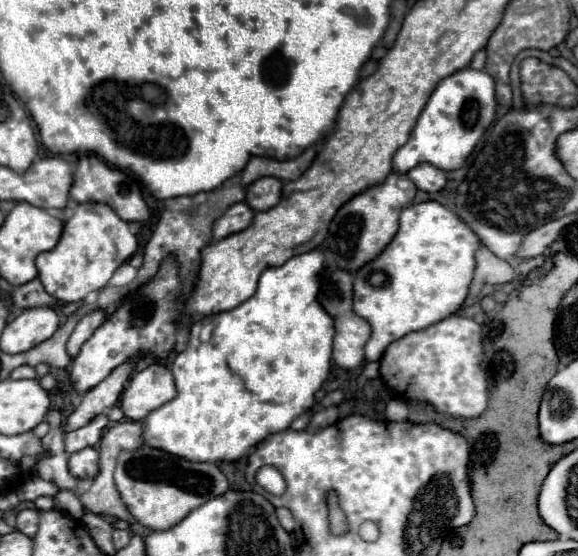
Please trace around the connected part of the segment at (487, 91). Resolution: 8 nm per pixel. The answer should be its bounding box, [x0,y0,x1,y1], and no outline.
[393,68,495,174]

